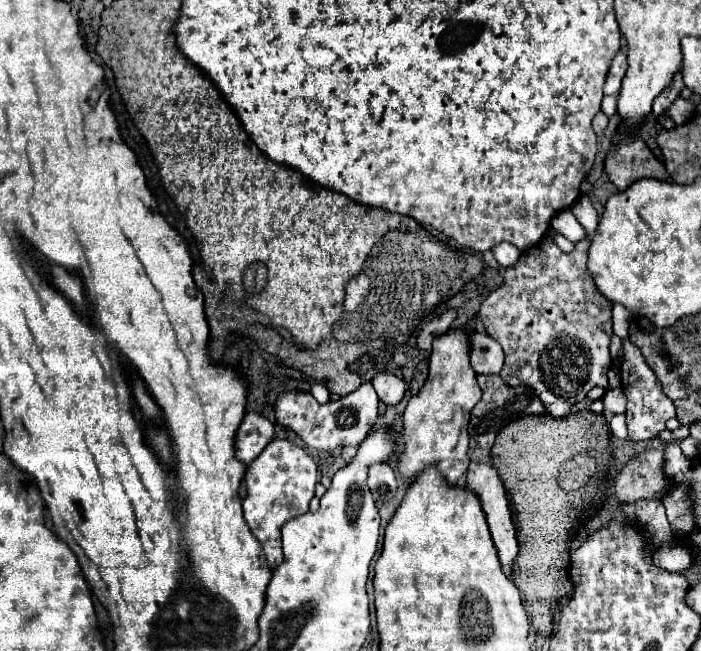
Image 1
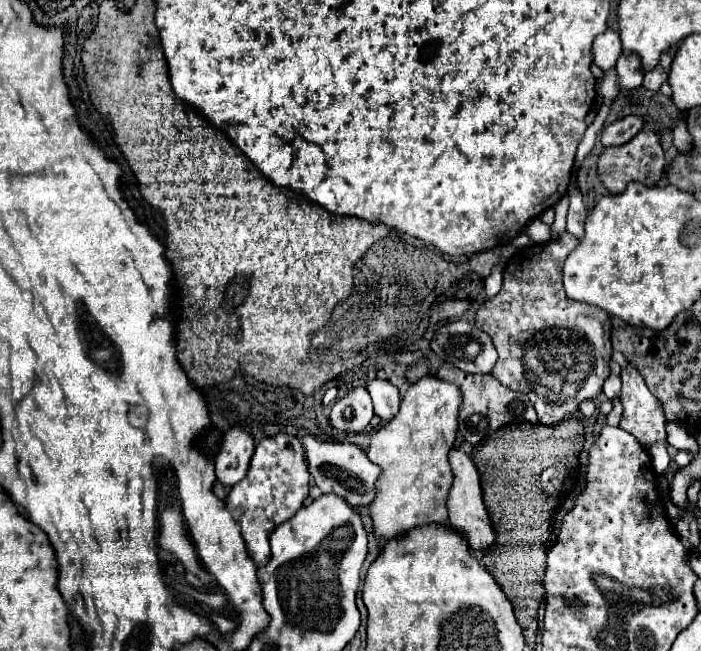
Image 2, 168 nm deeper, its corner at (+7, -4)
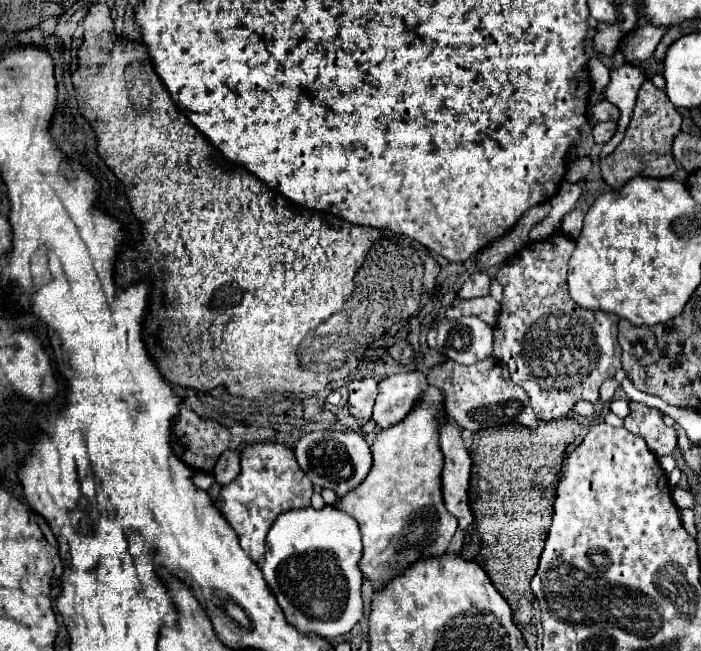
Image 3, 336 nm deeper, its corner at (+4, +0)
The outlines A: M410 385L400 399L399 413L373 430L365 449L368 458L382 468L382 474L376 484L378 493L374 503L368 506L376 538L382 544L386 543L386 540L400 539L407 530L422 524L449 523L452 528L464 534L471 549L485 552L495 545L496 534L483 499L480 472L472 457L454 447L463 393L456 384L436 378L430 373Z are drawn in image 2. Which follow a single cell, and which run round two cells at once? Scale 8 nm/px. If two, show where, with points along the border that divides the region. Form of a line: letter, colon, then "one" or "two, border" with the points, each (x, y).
A: two, border (454, 447), (448, 455), (453, 475), (446, 499), (448, 522)

